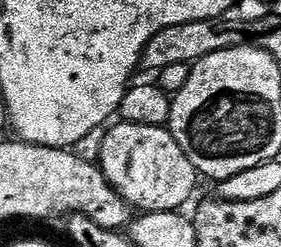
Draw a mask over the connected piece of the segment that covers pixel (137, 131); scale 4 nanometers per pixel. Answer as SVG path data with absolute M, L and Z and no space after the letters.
M112 123L107 128L98 159L107 181L127 199L132 209L143 212L174 212L182 209L182 204L194 194L195 183L201 180L185 150L181 150L166 127L118 123Z

